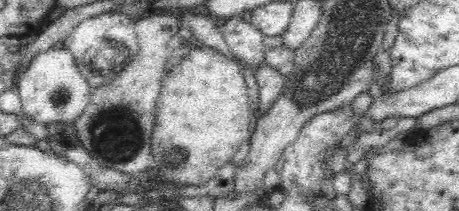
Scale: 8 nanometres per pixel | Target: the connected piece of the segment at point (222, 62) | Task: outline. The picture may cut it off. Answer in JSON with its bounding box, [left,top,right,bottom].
[152,44,250,187]

